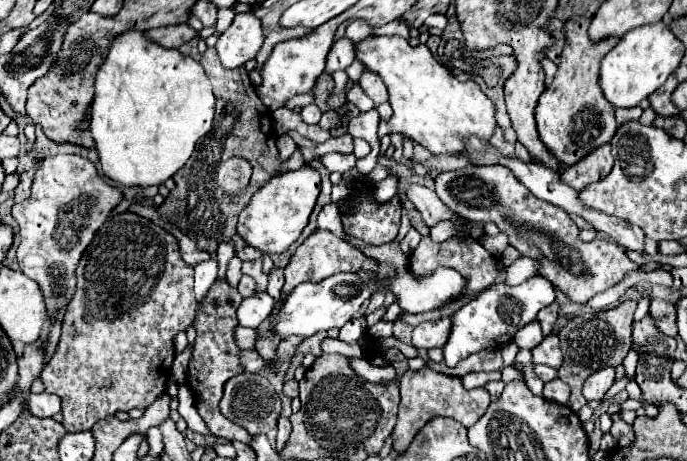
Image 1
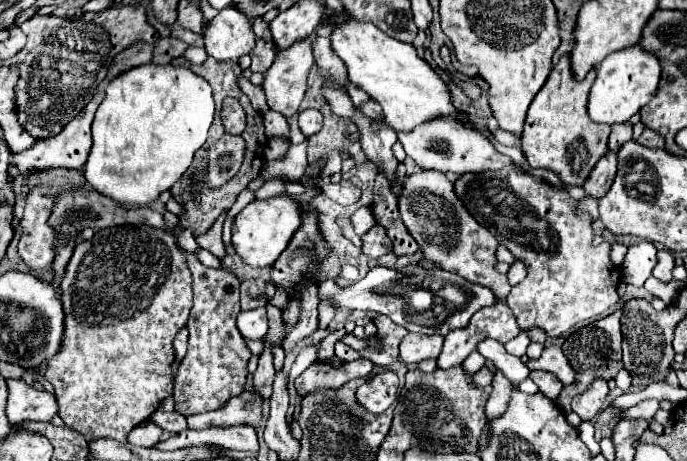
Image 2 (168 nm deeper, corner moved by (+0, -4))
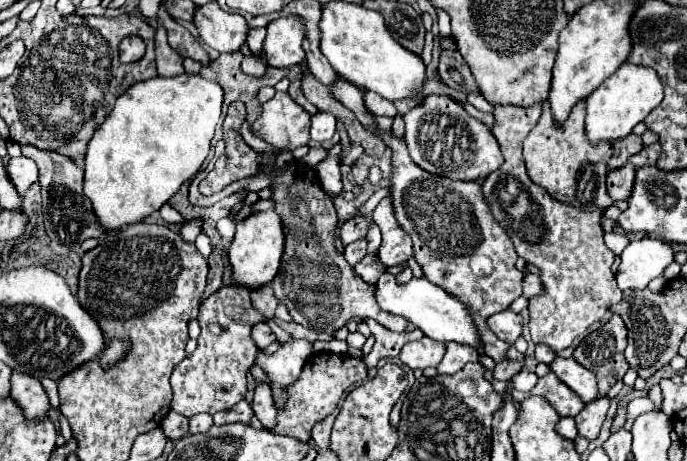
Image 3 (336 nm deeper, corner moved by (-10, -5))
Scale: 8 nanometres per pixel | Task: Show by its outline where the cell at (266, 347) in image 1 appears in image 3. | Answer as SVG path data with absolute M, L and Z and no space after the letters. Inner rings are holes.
M259 383L257 389L255 389L255 399L251 403L253 411L255 411L255 417L267 427L267 429L273 429L275 427L275 415L277 415L277 409L273 405L273 391L267 383Z

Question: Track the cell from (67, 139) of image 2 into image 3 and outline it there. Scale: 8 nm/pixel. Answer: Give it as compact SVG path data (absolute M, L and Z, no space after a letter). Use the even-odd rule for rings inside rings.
M23 155L11 159L7 163L7 171L11 171L11 179L15 179L15 187L19 187L19 195L21 197L39 179L37 163L33 159L29 159L29 157L23 157Z

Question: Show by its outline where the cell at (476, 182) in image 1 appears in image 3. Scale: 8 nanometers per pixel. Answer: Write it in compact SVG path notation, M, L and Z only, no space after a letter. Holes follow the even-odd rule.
M535 105L529 109L495 107L493 115L495 115L493 135L503 149L505 163L483 181L483 197L489 205L495 221L511 237L517 255L523 257L527 263L533 263L539 269L543 291L539 295L531 297L529 307L527 307L529 309L529 331L531 331L533 343L547 343L555 351L561 351L561 349L567 349L573 343L573 339L577 335L581 335L589 325L599 321L609 311L611 305L617 305L623 299L623 291L617 287L615 275L611 271L615 255L603 243L603 235L605 235L603 225L601 225L603 211L601 209L583 211L583 209L571 207L567 203L559 203L553 195L549 195L543 187L533 183L531 177L527 175L521 143L529 135L529 131L535 127L535 123L541 115L541 105Z

